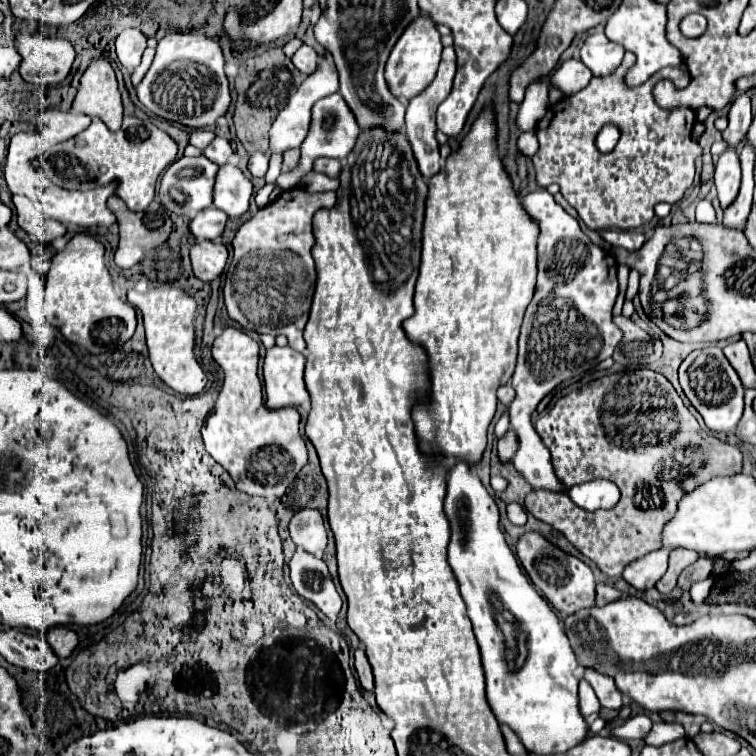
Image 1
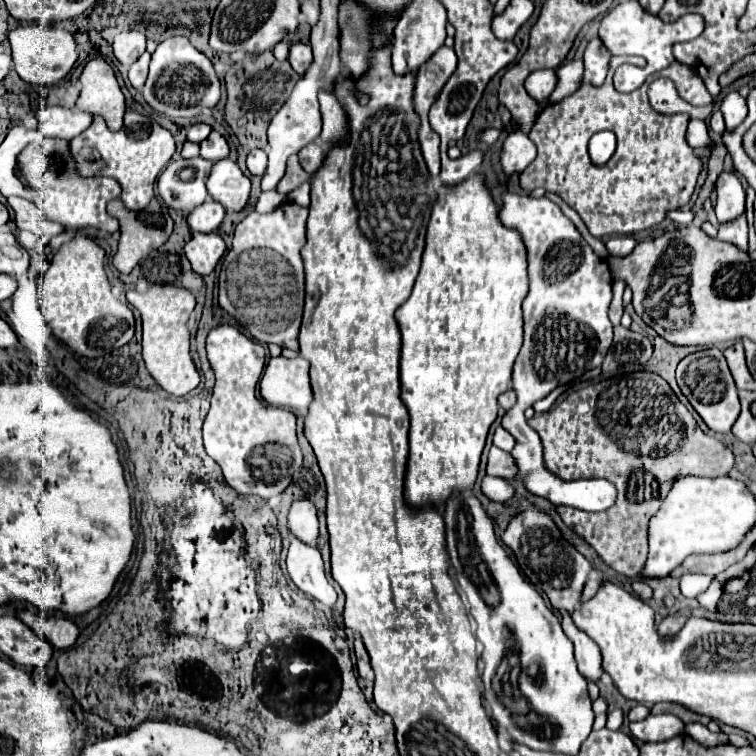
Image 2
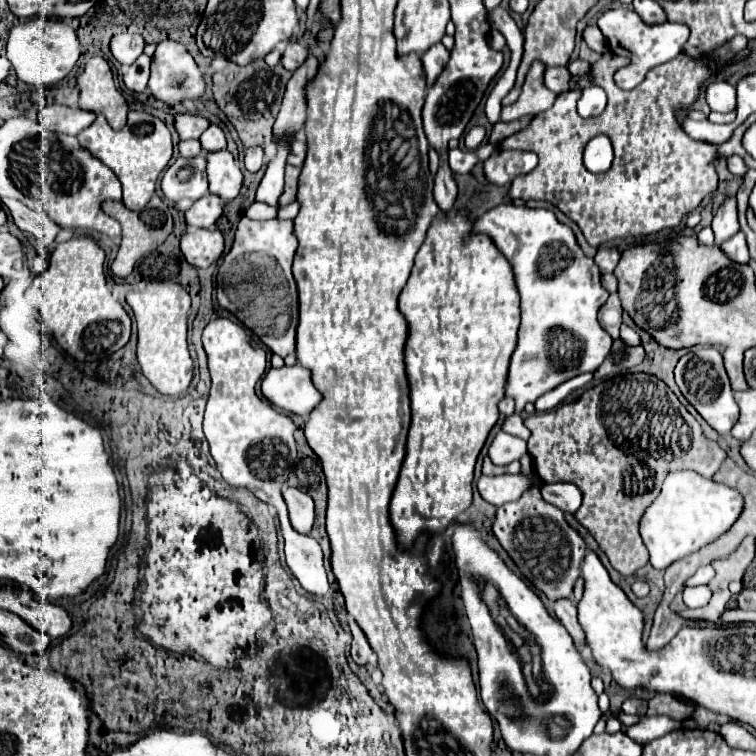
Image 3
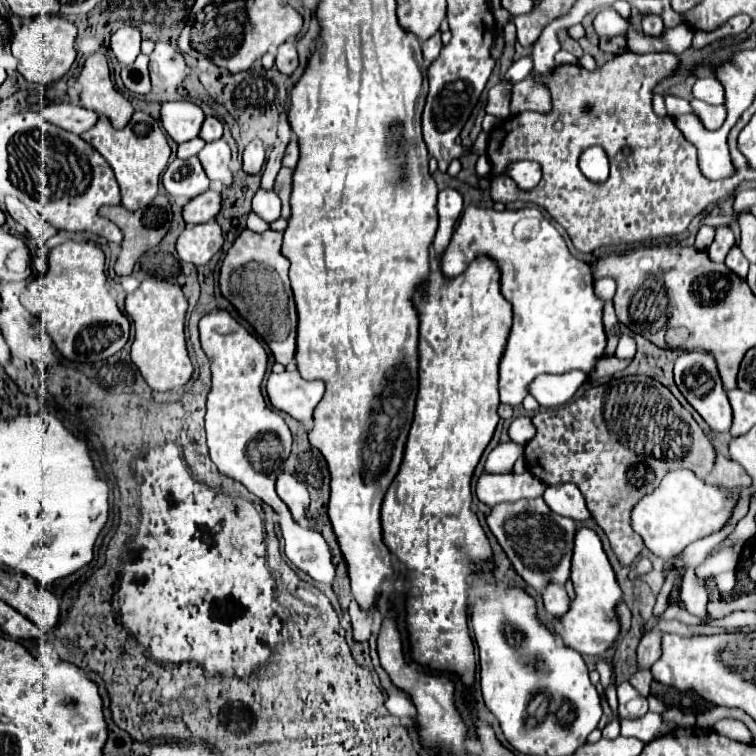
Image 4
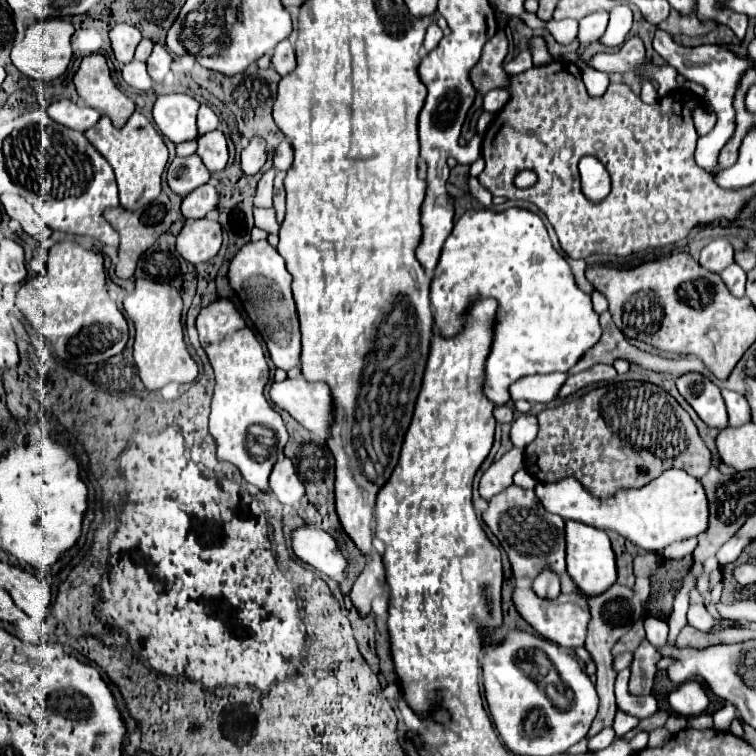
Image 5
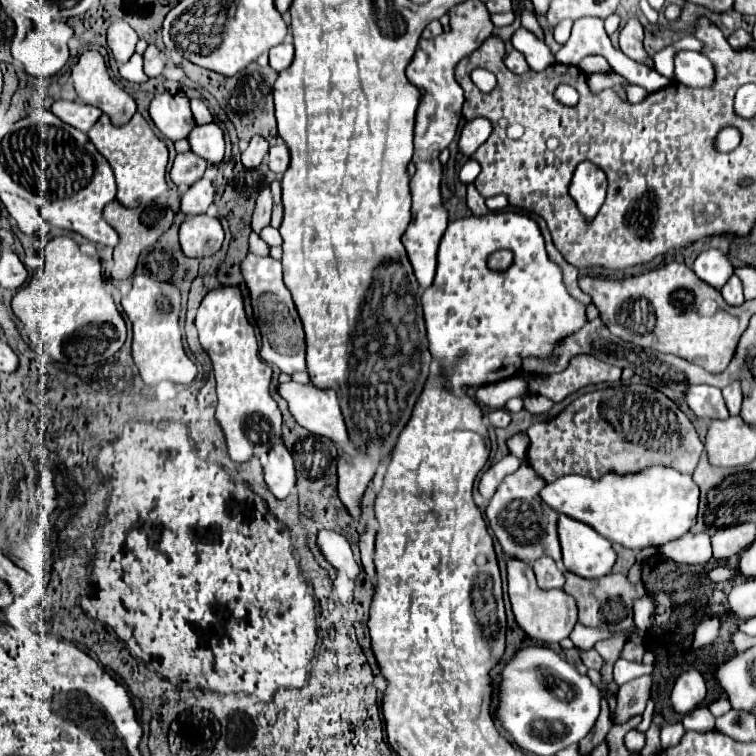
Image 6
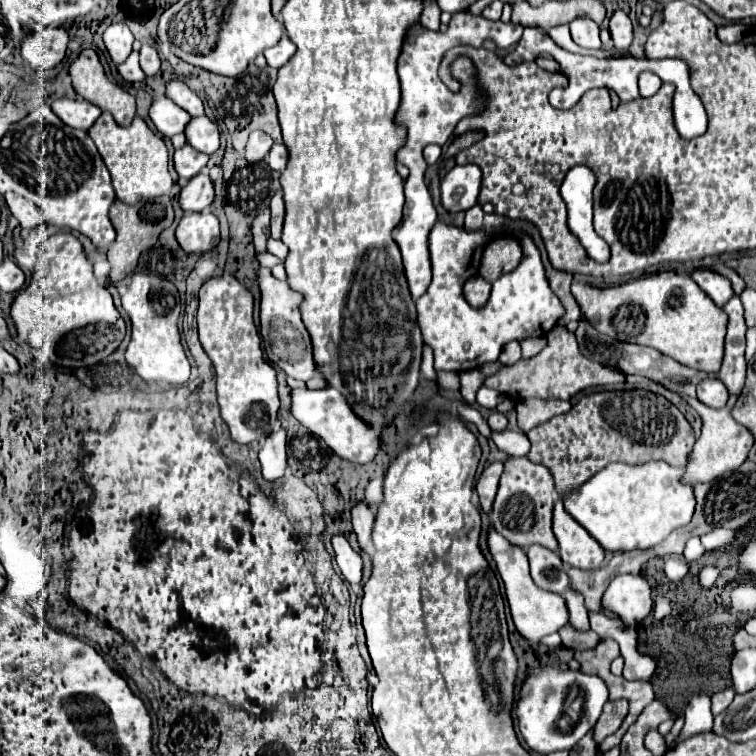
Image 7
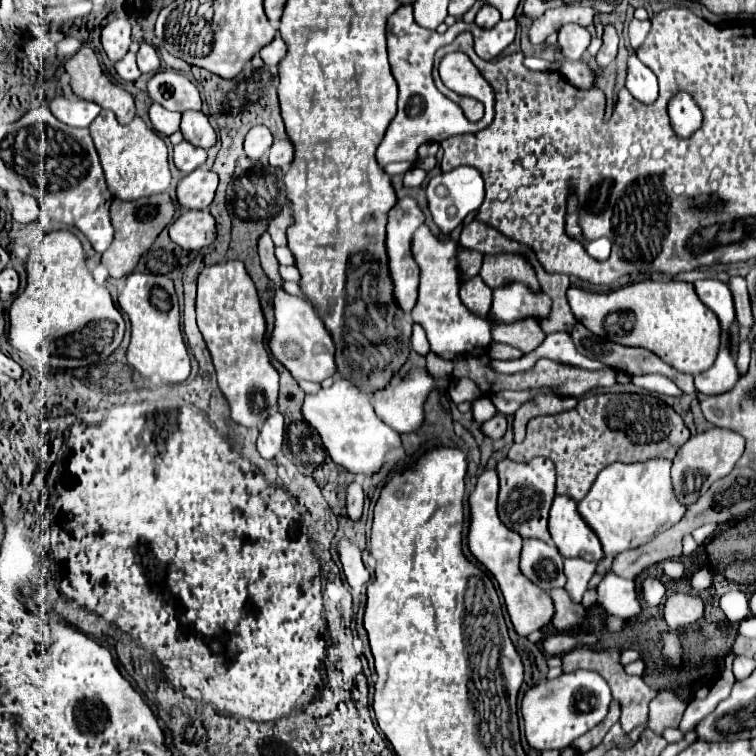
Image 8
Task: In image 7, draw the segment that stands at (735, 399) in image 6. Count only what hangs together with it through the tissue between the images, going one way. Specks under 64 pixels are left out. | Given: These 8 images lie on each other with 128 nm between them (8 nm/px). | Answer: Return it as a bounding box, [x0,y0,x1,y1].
[718,294,746,396]

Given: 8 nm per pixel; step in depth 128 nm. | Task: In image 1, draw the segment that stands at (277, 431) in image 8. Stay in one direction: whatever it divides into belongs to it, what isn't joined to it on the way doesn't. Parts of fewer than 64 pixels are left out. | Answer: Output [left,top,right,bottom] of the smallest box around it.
[290,510,328,558]

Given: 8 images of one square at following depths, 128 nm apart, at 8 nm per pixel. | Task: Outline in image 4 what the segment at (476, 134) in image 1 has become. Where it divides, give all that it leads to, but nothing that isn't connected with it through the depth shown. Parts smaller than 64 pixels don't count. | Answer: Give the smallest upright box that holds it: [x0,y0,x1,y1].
[382,256,512,682]

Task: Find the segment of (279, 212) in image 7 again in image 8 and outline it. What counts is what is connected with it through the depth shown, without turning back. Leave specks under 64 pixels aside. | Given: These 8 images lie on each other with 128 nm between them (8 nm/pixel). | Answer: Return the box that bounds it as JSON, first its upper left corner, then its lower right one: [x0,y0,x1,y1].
[268,206,292,246]

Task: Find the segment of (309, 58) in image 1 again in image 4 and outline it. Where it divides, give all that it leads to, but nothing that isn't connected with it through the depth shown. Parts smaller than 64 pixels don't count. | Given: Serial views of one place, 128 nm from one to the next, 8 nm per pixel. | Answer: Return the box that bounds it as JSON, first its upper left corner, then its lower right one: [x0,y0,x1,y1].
[276,42,298,74]

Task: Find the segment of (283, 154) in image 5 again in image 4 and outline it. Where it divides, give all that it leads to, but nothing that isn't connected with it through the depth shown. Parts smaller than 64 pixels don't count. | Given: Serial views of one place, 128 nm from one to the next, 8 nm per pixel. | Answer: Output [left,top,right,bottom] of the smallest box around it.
[282,138,300,168]

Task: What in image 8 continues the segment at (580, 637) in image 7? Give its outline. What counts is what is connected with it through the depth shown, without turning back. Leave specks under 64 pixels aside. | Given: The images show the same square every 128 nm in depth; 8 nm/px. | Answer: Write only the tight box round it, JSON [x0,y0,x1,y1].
[550,588,586,632]

